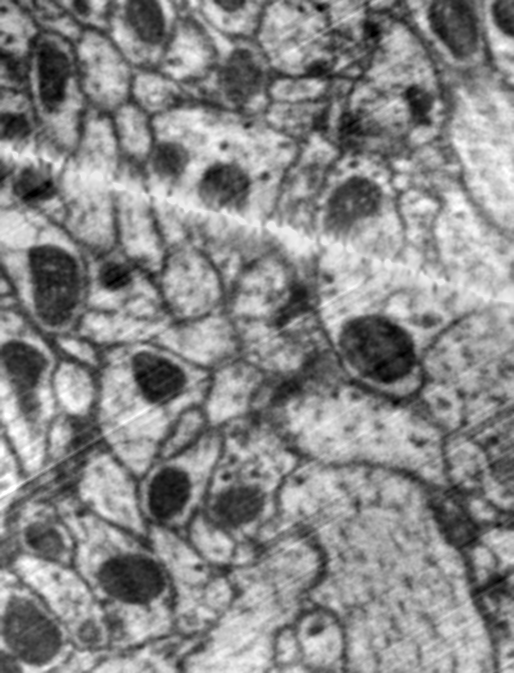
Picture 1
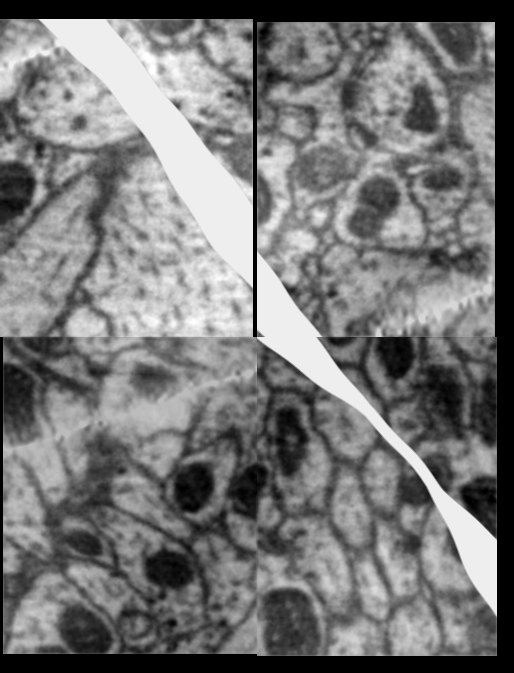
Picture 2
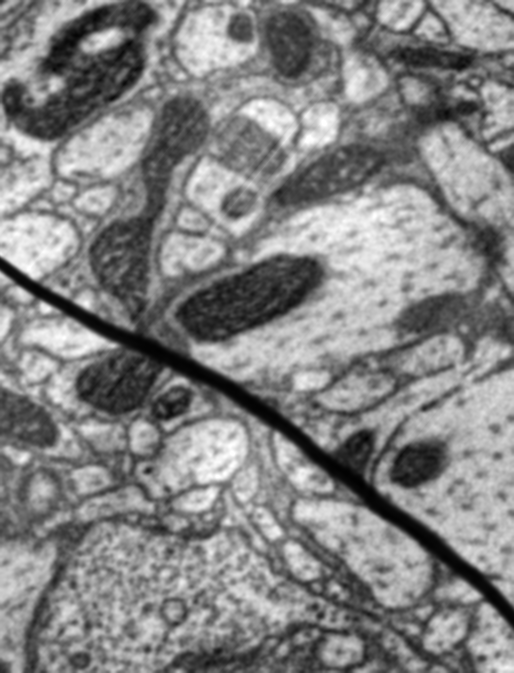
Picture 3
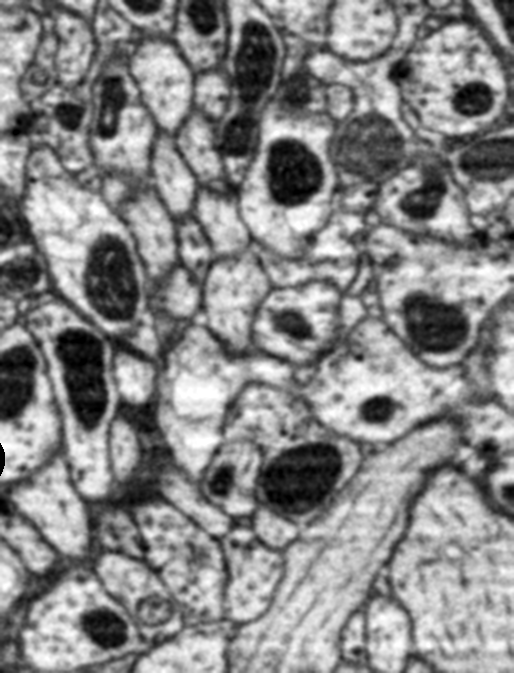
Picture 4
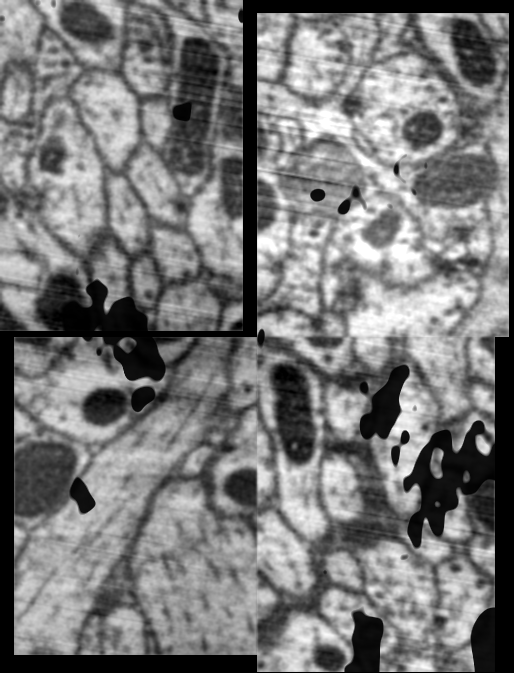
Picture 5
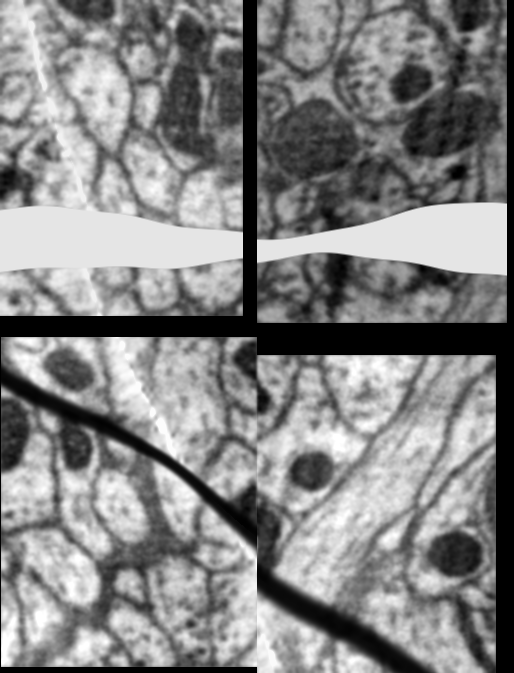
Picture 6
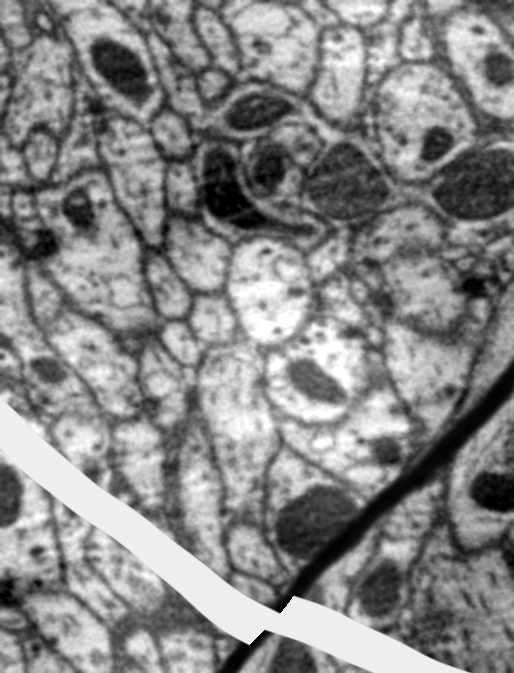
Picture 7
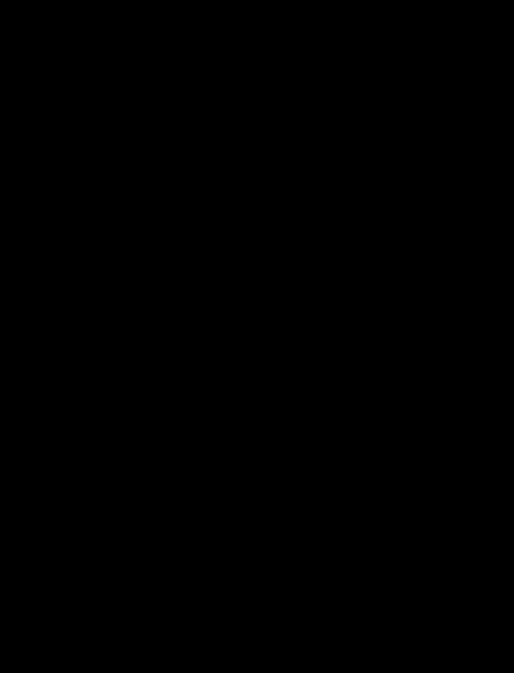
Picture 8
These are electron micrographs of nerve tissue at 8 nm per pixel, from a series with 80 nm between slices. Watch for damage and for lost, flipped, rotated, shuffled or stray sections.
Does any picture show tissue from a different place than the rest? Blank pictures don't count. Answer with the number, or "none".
3

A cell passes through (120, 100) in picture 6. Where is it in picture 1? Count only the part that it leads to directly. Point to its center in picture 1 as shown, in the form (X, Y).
(105, 79)

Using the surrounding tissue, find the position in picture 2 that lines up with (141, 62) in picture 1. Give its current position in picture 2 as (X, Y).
(392, 386)

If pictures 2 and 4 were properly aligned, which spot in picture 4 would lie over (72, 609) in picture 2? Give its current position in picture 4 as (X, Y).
(88, 597)

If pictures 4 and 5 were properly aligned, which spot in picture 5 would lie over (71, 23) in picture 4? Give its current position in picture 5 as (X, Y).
(12, 46)

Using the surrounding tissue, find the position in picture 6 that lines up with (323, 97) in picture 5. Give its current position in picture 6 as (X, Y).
(314, 59)

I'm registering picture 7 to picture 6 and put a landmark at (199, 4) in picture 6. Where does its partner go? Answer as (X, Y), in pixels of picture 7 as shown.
(226, 59)

